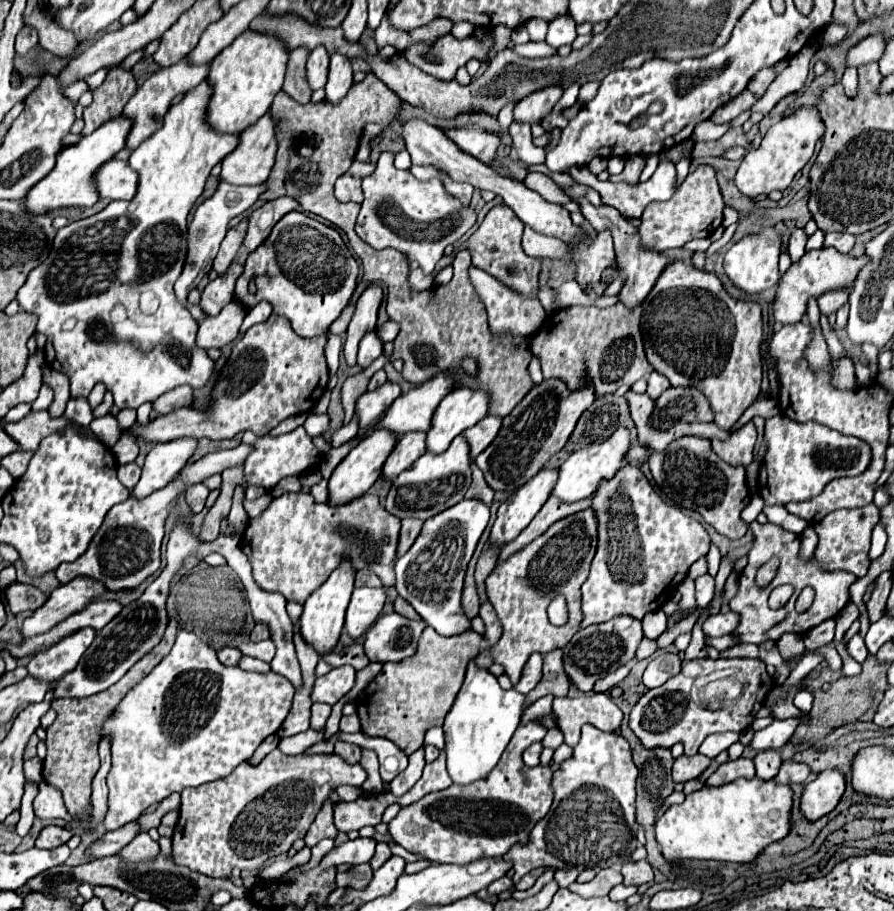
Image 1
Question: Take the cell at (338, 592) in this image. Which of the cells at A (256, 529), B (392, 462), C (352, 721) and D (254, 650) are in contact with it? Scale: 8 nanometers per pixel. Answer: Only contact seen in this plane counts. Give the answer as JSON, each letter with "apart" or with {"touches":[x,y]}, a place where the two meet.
{"A":{"touches":[330,575]},"B":"apart","C":"apart","D":"apart"}

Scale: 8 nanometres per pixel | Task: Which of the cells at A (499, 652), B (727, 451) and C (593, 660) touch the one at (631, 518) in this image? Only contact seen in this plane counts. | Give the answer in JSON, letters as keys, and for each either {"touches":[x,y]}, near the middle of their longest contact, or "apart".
{"A":{"touches":[589,566]},"B":"apart","C":{"touches":[597,622]}}

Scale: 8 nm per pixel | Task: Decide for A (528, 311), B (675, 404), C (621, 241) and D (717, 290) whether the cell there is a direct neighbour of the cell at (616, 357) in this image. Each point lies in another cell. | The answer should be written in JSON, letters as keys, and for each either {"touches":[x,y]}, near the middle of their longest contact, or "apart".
{"A":{"touches":[539,328]},"B":"apart","C":{"touches":[628,308]},"D":{"touches":[643,340]}}

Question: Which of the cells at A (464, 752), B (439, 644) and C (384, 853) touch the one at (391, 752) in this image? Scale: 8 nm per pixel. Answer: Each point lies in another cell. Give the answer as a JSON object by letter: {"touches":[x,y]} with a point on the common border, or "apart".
{"A":"apart","B":{"touches":[387,738]},"C":"apart"}

